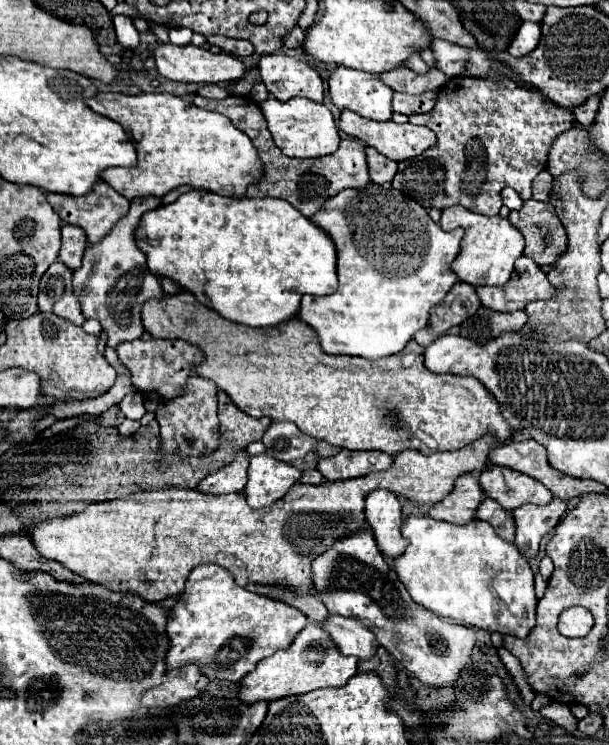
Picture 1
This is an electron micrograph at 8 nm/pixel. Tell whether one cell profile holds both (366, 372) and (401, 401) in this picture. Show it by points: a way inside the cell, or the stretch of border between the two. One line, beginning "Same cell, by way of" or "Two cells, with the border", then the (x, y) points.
Same cell, by way of (377, 392)

